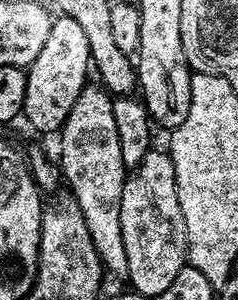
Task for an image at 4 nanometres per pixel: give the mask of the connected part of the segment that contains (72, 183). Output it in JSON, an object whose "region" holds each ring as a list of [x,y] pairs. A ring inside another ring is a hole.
{"region":[[[97,84],[86,85],[85,91],[75,100],[75,108],[61,125],[59,139],[61,138],[61,162],[59,161],[59,174],[69,185],[72,201],[81,209],[83,220],[87,224],[87,232],[91,232],[91,244],[95,244],[95,252],[101,257],[101,265],[121,280],[128,279],[127,252],[123,249],[123,228],[119,228],[119,200],[123,194],[123,184],[127,171],[123,164],[123,155],[119,149],[119,132],[115,128],[115,112],[113,111],[113,98],[108,90]]]}

